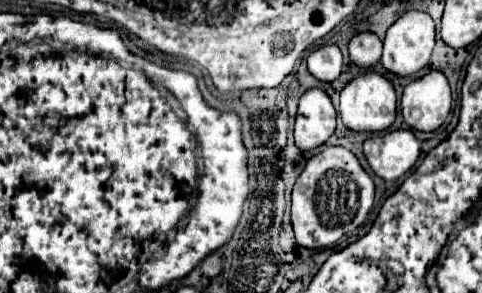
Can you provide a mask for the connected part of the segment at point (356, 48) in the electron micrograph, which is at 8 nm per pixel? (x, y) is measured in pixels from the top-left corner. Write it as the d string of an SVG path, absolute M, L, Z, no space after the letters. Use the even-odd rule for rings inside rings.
M362 32L362 34L358 34L358 36L354 36L350 40L348 54L350 54L352 64L370 70L370 68L374 68L380 62L382 42L380 42L380 38L376 34Z

